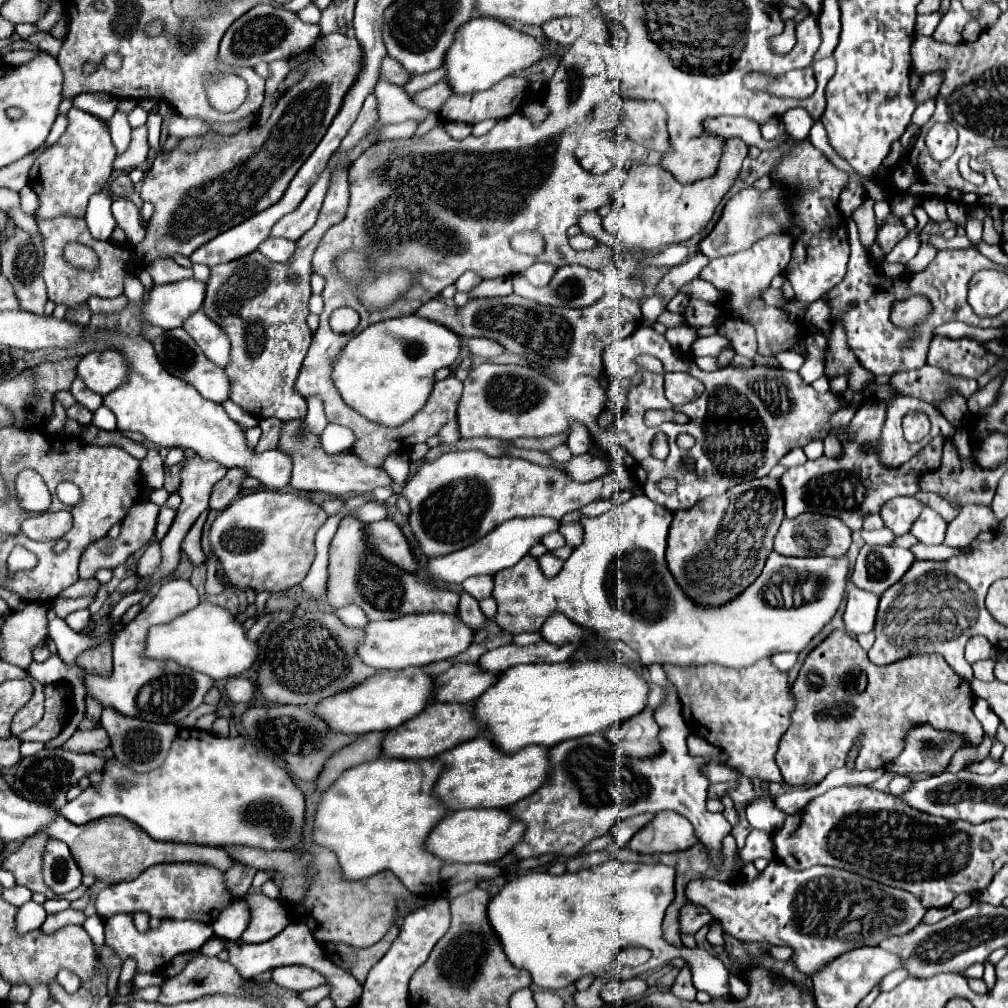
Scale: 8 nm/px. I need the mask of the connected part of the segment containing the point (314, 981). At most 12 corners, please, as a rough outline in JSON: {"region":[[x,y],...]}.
{"region":[[306,966],[272,970],[272,982],[302,992],[322,986],[322,974]]}

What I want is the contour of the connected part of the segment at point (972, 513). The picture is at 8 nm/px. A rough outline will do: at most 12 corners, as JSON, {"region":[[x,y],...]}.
{"region":[[964,506],[944,544],[966,548],[982,530],[996,532],[990,508]]}

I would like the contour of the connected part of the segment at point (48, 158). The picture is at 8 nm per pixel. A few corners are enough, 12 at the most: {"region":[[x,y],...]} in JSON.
{"region":[[70,108],[36,158],[36,220],[84,218],[116,148],[106,124]]}

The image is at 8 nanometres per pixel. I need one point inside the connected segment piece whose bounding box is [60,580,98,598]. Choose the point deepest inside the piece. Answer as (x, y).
(80, 588)

